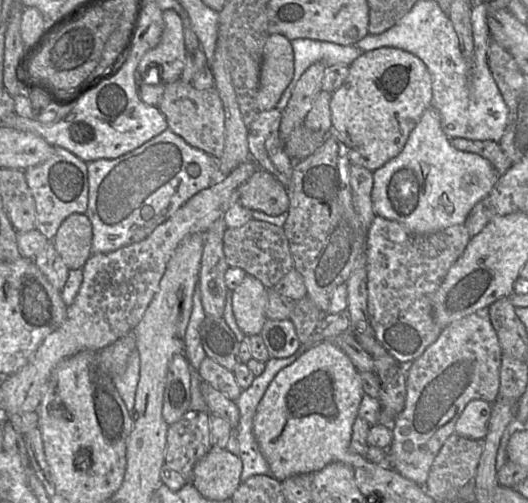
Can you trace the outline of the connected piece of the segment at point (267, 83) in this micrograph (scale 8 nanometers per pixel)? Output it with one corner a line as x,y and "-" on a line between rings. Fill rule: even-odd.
271,34
264,46
260,85
256,97
259,112
275,109
294,74
294,53
290,40

